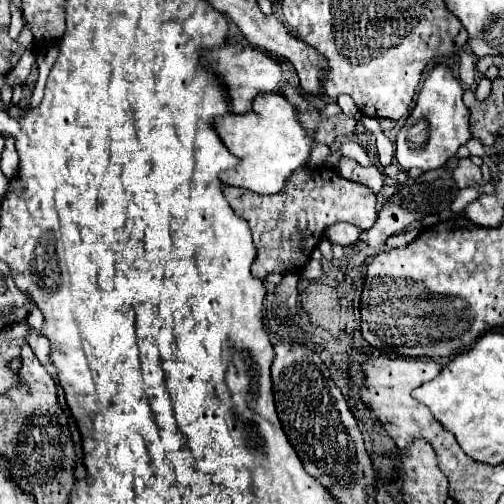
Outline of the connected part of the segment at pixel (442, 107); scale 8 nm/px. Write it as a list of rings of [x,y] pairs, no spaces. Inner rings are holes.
[[[436,63],[430,69],[418,93],[416,107],[412,109],[410,117],[396,137],[396,159],[404,171],[410,171],[412,167],[418,167],[422,171],[440,169],[458,151],[458,147],[470,139],[470,111],[462,103],[462,93],[464,89],[460,79],[454,77],[452,69],[446,63]]]

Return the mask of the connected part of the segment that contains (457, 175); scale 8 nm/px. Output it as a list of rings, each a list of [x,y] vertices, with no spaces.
[[[460,159],[458,167],[454,169],[452,177],[456,179],[456,185],[460,189],[464,187],[478,187],[478,185],[484,185],[484,177],[482,177],[482,171],[480,167],[476,167],[470,159]]]

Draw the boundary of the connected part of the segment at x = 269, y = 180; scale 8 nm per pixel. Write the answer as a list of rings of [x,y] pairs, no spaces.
[[[264,93],[256,97],[254,111],[236,115],[228,113],[224,117],[218,117],[214,127],[224,141],[224,145],[240,157],[240,165],[224,171],[220,175],[222,183],[250,189],[260,195],[272,195],[284,189],[286,179],[300,167],[304,167],[310,159],[312,147],[316,145],[316,139],[312,133],[308,133],[300,123],[300,111],[280,93]]]

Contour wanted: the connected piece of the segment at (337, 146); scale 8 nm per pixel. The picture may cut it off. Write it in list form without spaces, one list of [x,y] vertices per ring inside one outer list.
[[[334,141],[332,145],[330,145],[330,149],[332,151],[340,151],[340,153],[344,153],[346,157],[352,157],[354,161],[358,161],[362,167],[364,165],[372,165],[370,163],[370,157],[366,155],[366,151],[358,145],[358,143],[354,143],[354,141]]]

